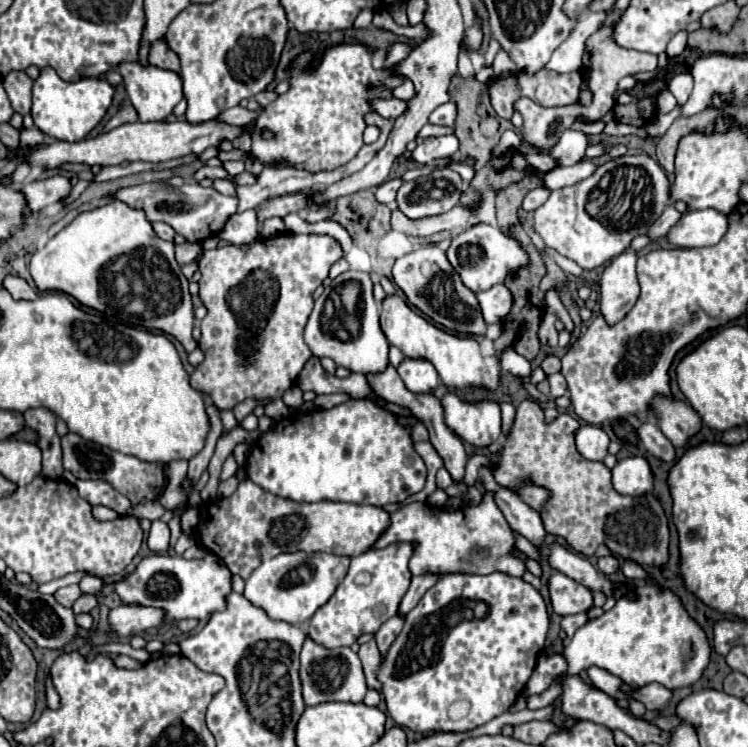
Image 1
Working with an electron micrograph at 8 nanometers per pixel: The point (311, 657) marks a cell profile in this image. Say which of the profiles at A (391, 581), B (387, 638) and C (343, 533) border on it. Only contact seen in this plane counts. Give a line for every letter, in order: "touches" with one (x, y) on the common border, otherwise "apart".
A: touches (324, 644)
B: apart
C: apart

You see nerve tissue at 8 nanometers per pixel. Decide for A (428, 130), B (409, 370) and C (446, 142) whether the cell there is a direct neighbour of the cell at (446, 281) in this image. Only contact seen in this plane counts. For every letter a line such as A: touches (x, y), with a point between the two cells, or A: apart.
A: apart
B: apart
C: apart

